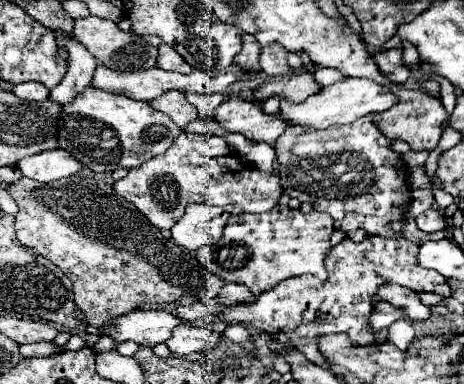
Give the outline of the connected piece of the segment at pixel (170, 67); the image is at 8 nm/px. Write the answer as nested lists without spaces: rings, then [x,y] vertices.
[[[166,43],[158,45],[156,67],[164,69],[164,71],[176,71],[176,73],[190,73],[192,71],[192,67],[176,53],[176,49],[166,45]]]

